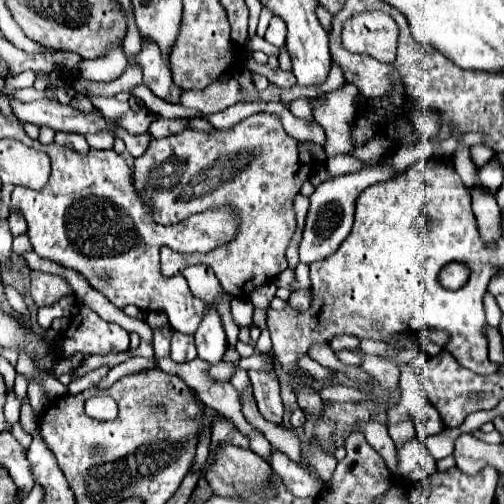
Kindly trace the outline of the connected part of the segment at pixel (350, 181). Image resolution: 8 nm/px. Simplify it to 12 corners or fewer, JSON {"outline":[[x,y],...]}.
{"outline":[[370,168],[336,176],[310,196],[300,262],[332,256],[352,230]]}

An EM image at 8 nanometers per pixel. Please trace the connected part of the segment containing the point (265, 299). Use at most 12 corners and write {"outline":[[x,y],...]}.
{"outline":[[270,281],[252,292],[250,302],[268,310],[276,284]]}

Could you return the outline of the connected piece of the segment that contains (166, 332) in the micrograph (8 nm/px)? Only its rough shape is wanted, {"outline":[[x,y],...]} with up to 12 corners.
{"outline":[[170,328],[154,330],[154,358],[168,356]]}

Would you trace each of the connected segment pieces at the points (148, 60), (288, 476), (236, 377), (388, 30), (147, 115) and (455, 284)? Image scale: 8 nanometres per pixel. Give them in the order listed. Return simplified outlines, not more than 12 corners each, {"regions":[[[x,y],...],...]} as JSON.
{"regions":[[[142,42],[136,64],[154,96],[180,104],[182,90],[156,42]],[[286,454],[270,466],[296,498],[316,498],[318,482]],[[234,368],[230,382],[238,392],[248,386],[248,374],[242,368]],[[384,12],[352,16],[342,30],[350,52],[396,58],[398,26]],[[148,108],[126,112],[116,120],[130,134],[148,130],[154,114]],[[451,262],[440,270],[440,284],[448,290],[462,288],[470,271]]]}

